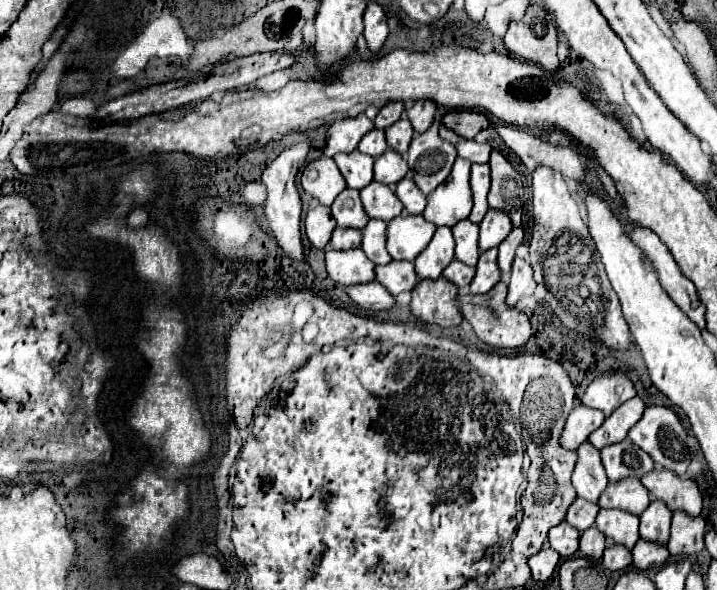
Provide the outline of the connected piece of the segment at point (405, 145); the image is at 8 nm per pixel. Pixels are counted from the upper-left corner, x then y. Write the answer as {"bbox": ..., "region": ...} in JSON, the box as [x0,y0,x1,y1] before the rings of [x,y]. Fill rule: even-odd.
{"bbox":[385,117,413,155],"region":[[[401,117],[397,123],[393,123],[391,127],[385,129],[385,135],[387,135],[387,145],[393,151],[403,155],[409,149],[409,143],[413,139],[413,127],[407,117]]]}

